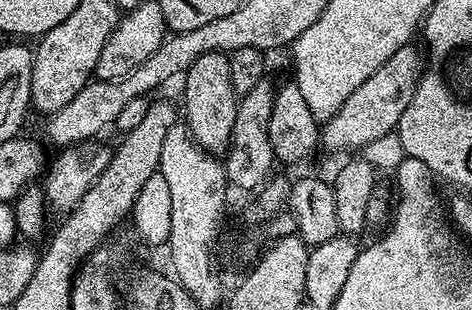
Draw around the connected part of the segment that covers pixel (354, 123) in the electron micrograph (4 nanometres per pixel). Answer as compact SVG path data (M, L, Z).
M413 44L400 47L392 59L376 67L376 71L372 71L372 75L368 75L368 79L364 79L348 99L344 99L344 107L340 107L340 111L321 126L320 145L323 150L342 153L345 149L362 149L365 145L384 140L397 130L400 115L404 115L408 103L412 103L412 95L416 95L418 79L424 68L423 54L418 54L414 48Z

